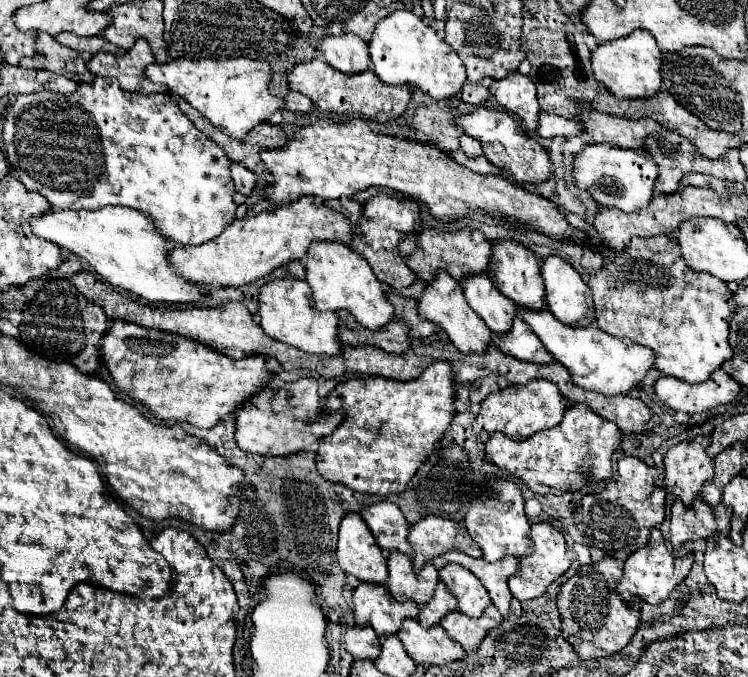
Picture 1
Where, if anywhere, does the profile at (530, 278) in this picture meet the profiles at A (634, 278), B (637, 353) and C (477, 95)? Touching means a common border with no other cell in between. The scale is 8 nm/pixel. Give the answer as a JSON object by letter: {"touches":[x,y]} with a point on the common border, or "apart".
{"A":"apart","B":{"touches":[532,308]},"C":"apart"}

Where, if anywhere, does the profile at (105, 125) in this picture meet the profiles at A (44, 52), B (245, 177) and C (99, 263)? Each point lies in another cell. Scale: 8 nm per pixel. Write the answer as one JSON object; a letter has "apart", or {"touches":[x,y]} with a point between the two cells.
{"A":{"touches":[87,82]},"B":{"touches":[231,177]},"C":{"touches":[122,206]}}

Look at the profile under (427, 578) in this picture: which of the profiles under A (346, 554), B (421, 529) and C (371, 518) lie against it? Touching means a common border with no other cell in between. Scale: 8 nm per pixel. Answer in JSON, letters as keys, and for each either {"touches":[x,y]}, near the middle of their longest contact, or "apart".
{"A":{"touches":[387,569]},"B":{"touches":[419,568]},"C":{"touches":[400,551]}}

